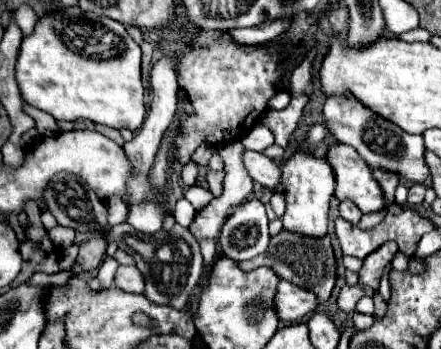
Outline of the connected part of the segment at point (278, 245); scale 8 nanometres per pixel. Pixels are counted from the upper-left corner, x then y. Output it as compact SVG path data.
M280 231L276 237L270 239L270 247L266 249L266 253L262 253L262 257L254 257L254 261L240 261L238 265L242 271L252 271L262 265L270 267L282 279L288 279L290 283L312 291L320 299L320 303L324 303L330 297L332 287L336 283L336 261L334 261L334 253L332 253L328 235L322 239L314 239L314 237L304 237L298 233Z

